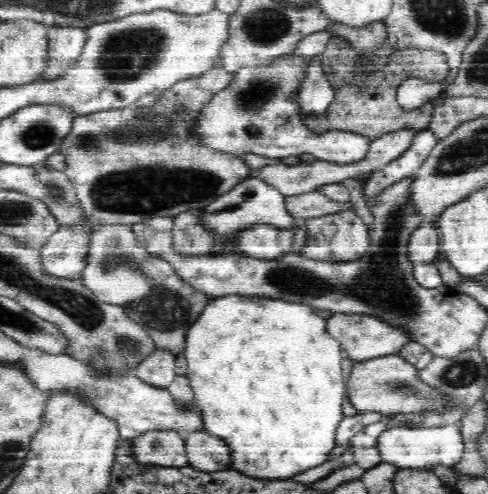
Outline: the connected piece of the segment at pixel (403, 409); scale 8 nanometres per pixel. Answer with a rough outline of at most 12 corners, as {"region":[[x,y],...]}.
{"region":[[399,354],[359,362],[347,394],[357,412],[412,414],[443,397]]}

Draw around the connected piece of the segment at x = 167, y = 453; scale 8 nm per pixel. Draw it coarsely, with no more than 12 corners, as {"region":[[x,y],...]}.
{"region":[[171,429],[132,439],[140,465],[188,466],[185,439]]}

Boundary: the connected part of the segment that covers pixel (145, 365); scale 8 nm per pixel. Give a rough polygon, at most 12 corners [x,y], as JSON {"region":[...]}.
{"region":[[156,348],[132,371],[166,390],[177,376],[174,353]]}

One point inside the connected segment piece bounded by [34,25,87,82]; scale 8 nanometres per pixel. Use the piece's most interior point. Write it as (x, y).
(66, 43)

